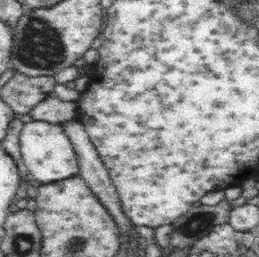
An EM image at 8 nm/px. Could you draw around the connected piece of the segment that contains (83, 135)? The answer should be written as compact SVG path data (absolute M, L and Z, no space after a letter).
M72 119L62 125L64 135L72 144L77 157L79 176L84 178L88 187L99 197L100 202L106 206L110 215L119 226L119 231L130 241L132 237L132 224L125 219L119 197L111 184L109 173L98 155L84 124L79 119Z

